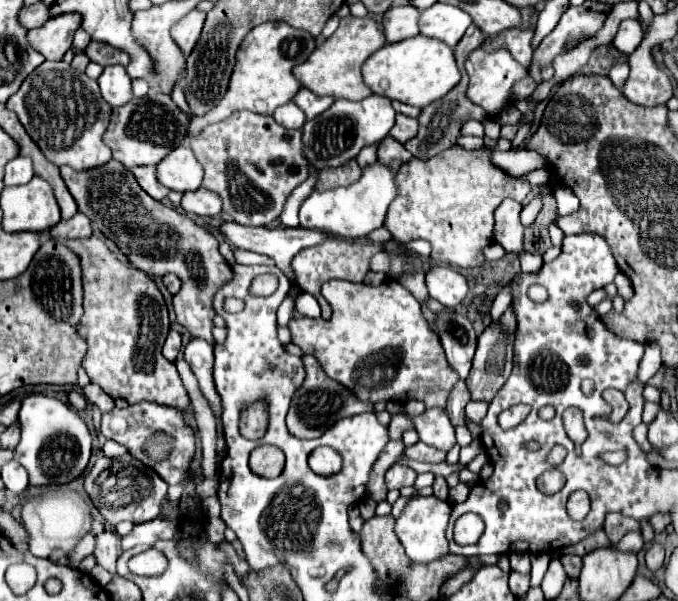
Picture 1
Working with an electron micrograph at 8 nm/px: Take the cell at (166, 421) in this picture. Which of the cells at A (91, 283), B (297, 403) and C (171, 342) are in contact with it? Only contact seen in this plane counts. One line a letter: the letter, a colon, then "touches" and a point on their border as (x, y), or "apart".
A: touches (159, 403)
B: apart
C: apart

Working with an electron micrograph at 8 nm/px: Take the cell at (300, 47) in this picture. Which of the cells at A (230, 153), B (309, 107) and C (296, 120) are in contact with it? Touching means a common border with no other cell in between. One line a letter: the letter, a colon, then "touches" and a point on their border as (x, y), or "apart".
A: touches (228, 117)
B: touches (295, 94)
C: touches (280, 105)

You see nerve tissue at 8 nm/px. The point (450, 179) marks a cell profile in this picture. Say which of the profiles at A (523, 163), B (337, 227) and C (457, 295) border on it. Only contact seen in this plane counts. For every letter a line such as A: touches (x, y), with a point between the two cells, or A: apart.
A: touches (503, 169)
B: touches (391, 200)
C: touches (446, 264)

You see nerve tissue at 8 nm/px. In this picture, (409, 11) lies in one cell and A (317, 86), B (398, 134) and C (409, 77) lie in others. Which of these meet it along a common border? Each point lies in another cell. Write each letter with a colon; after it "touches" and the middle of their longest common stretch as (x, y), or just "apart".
A: touches (383, 32)
B: apart
C: touches (402, 39)

